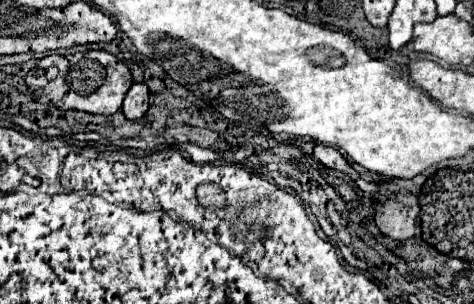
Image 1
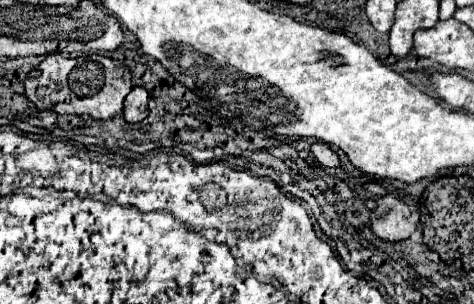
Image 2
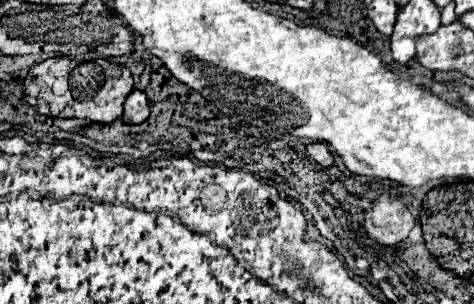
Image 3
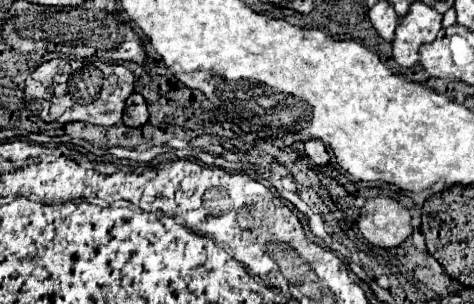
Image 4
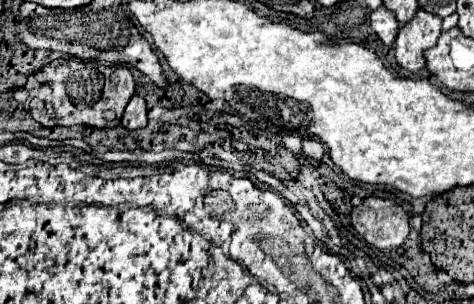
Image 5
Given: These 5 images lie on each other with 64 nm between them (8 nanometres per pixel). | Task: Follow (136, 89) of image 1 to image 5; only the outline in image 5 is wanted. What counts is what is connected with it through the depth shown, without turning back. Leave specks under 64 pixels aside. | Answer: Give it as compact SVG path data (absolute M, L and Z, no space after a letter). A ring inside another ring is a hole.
M134 94L134 96L132 96L132 100L128 102L128 106L126 106L124 114L122 114L122 122L120 122L120 124L122 124L124 128L128 128L128 130L144 128L144 126L146 126L146 122L148 122L146 112L148 112L148 108L146 108L144 98L140 98L138 94Z

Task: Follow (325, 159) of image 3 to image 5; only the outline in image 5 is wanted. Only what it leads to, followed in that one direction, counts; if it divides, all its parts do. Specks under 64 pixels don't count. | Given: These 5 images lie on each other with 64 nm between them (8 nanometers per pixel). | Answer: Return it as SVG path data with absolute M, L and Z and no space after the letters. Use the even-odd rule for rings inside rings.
M304 140L302 142L302 150L304 150L304 154L306 156L310 156L310 158L314 158L314 160L322 160L322 156L324 156L324 146L320 144L320 142L316 142L316 140Z

